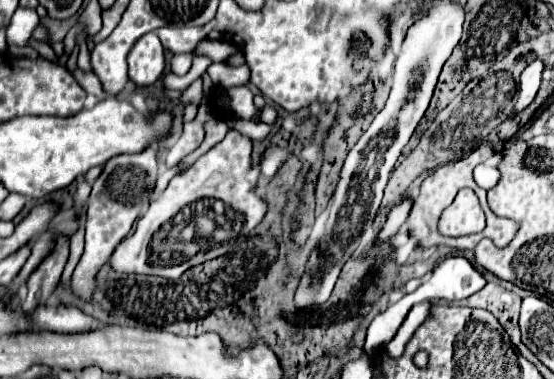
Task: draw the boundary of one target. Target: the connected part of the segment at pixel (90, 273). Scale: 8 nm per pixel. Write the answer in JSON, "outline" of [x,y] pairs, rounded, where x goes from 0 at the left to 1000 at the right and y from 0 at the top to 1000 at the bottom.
{"outline":[[[269,388],[247,409],[211,409],[190,430],[182,462],[168,483],[168,499],[161,515],[157,583],[153,583],[153,599],[157,599],[153,668],[146,673],[146,689],[139,694],[139,704],[132,715],[132,736],[128,736],[132,768],[143,784],[150,784],[150,789],[164,784],[179,704],[200,678],[208,652],[222,636],[222,625],[236,609],[244,578],[251,573],[258,536],[265,525],[262,515],[269,509],[269,493],[280,488],[280,478],[283,478],[280,404],[283,404],[280,388]]]}

